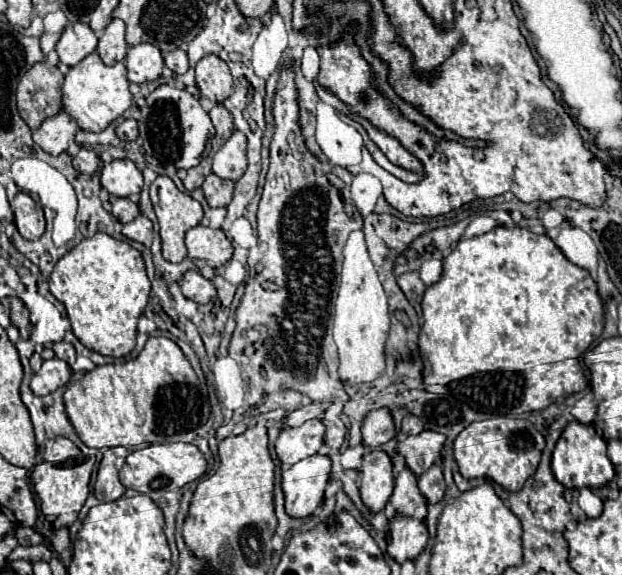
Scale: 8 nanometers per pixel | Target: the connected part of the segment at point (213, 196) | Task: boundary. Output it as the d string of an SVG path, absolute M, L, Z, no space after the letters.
M209 174L203 182L203 194L205 200L209 202L211 208L219 208L219 206L227 206L233 198L233 182L231 180L223 180L215 174Z

